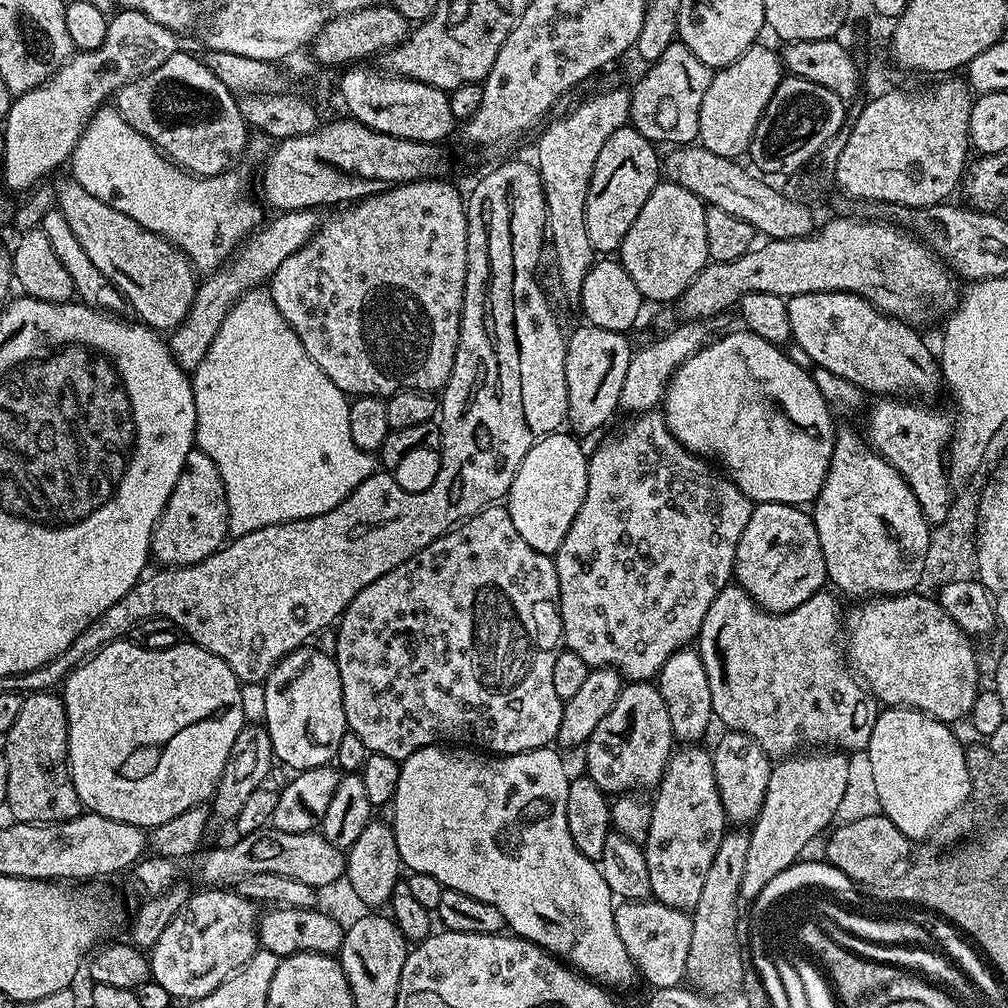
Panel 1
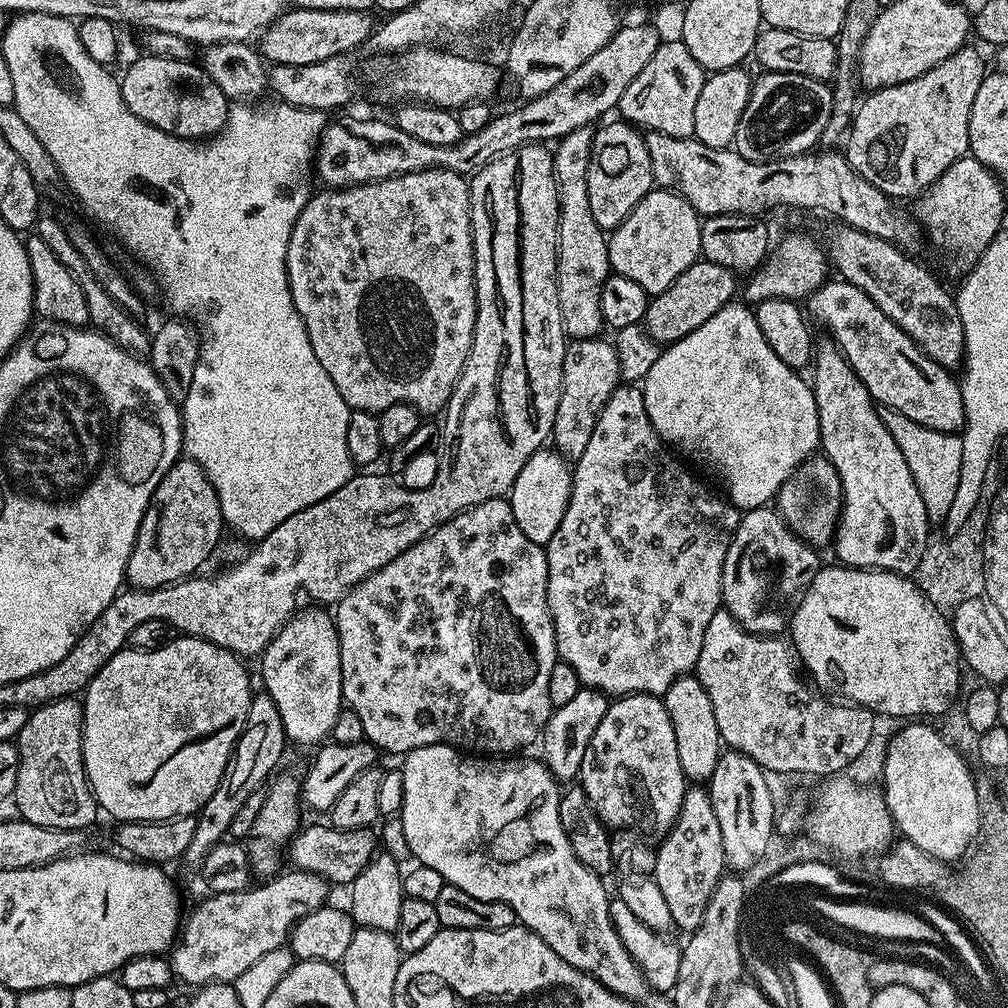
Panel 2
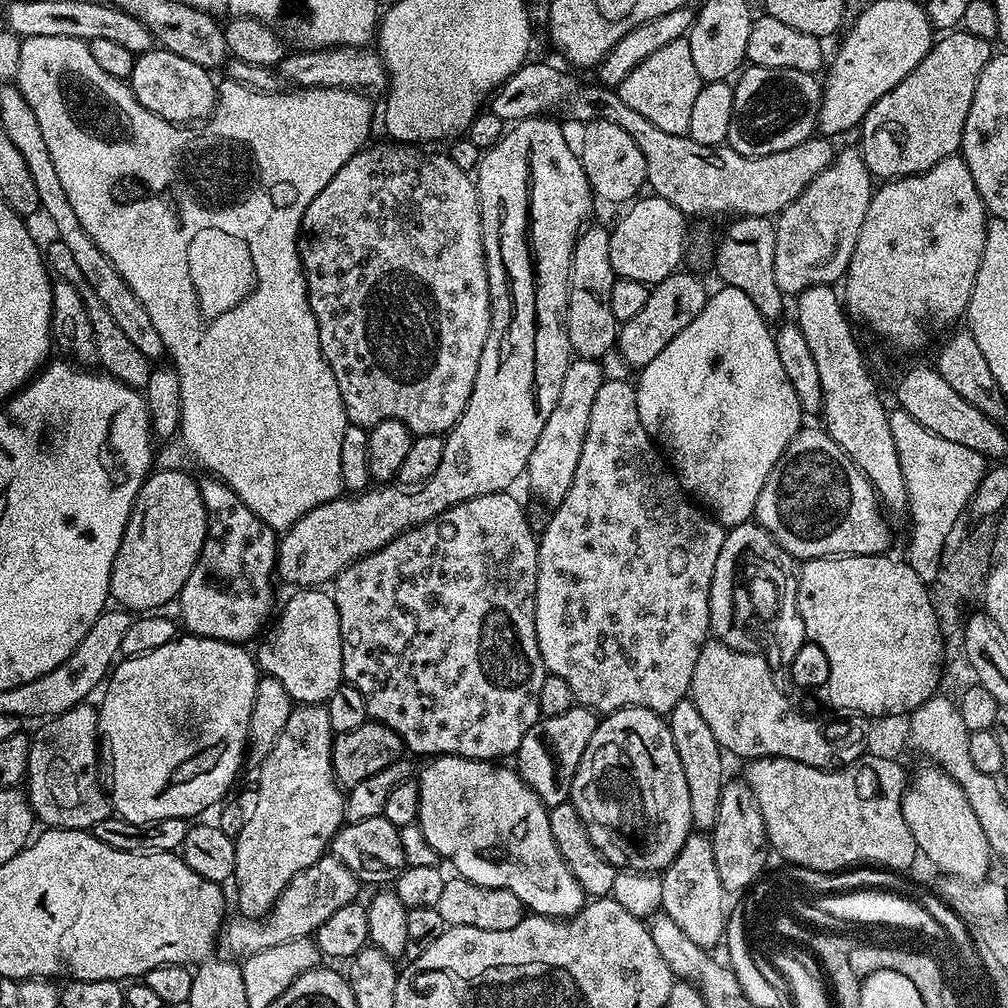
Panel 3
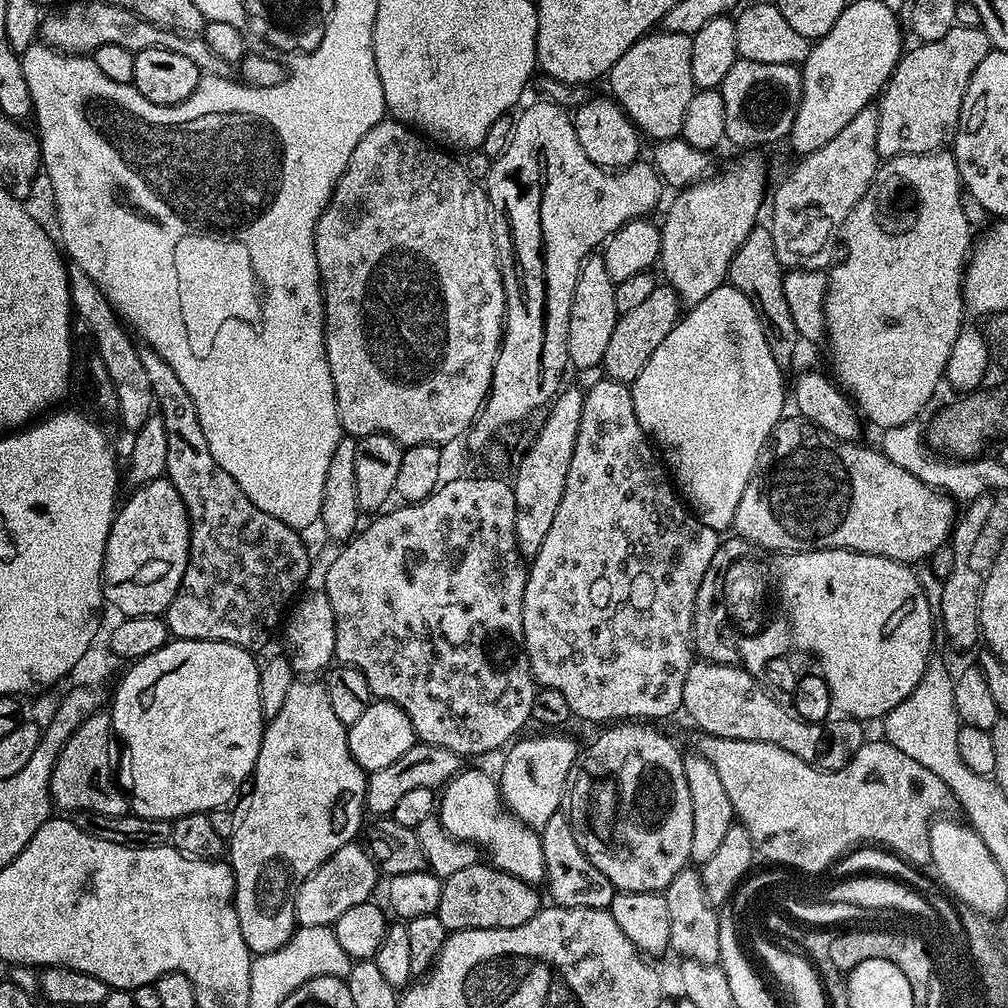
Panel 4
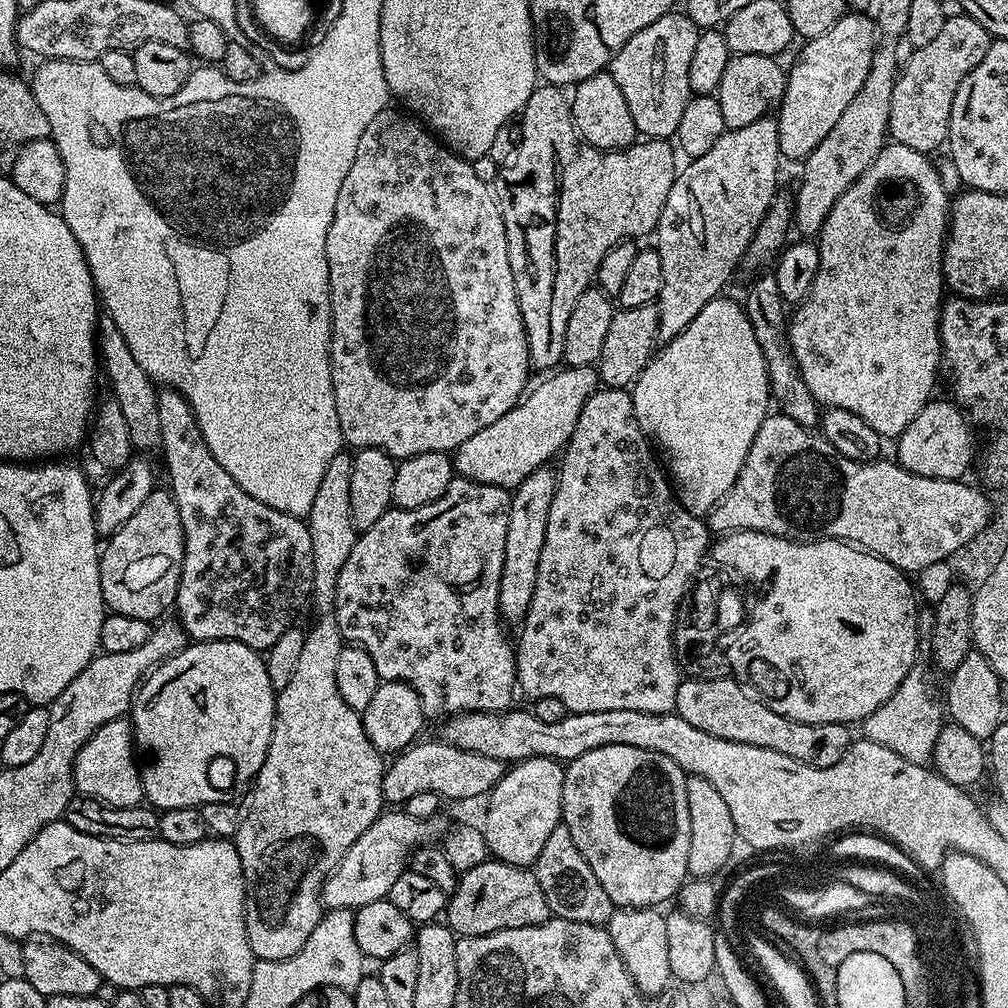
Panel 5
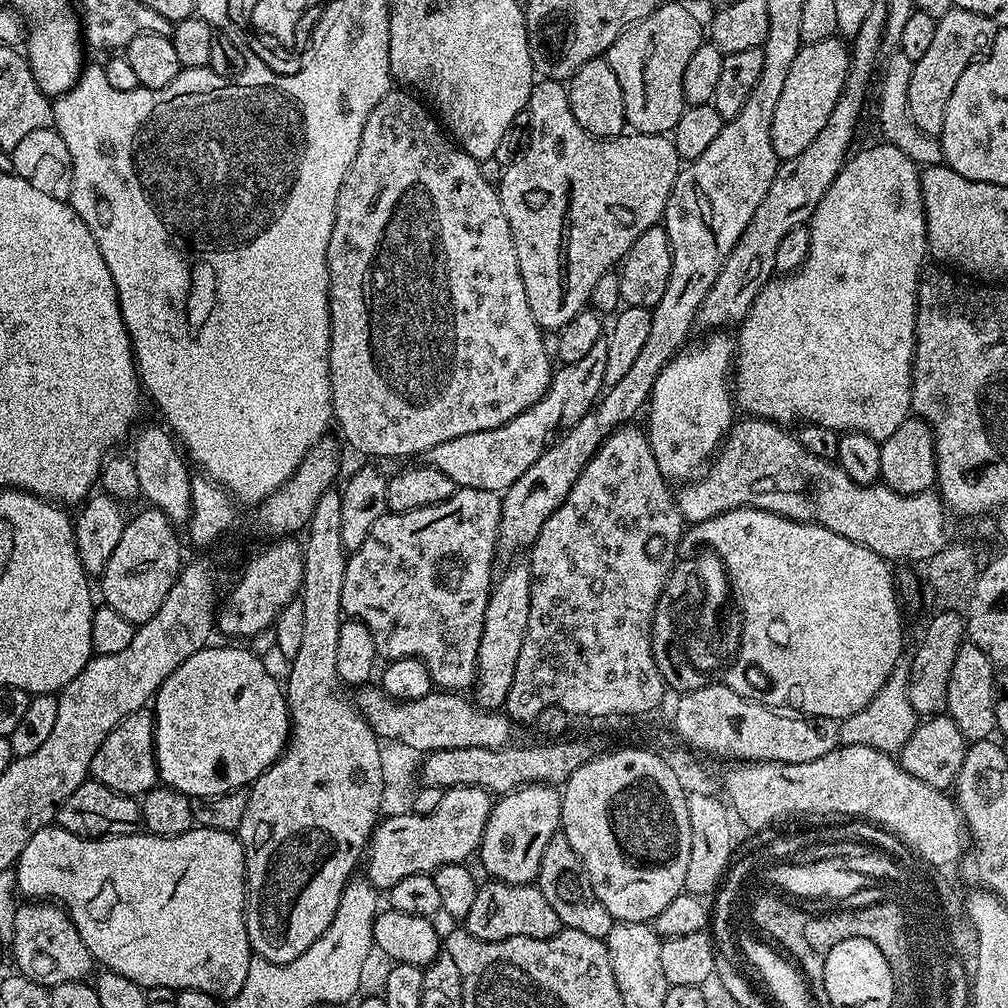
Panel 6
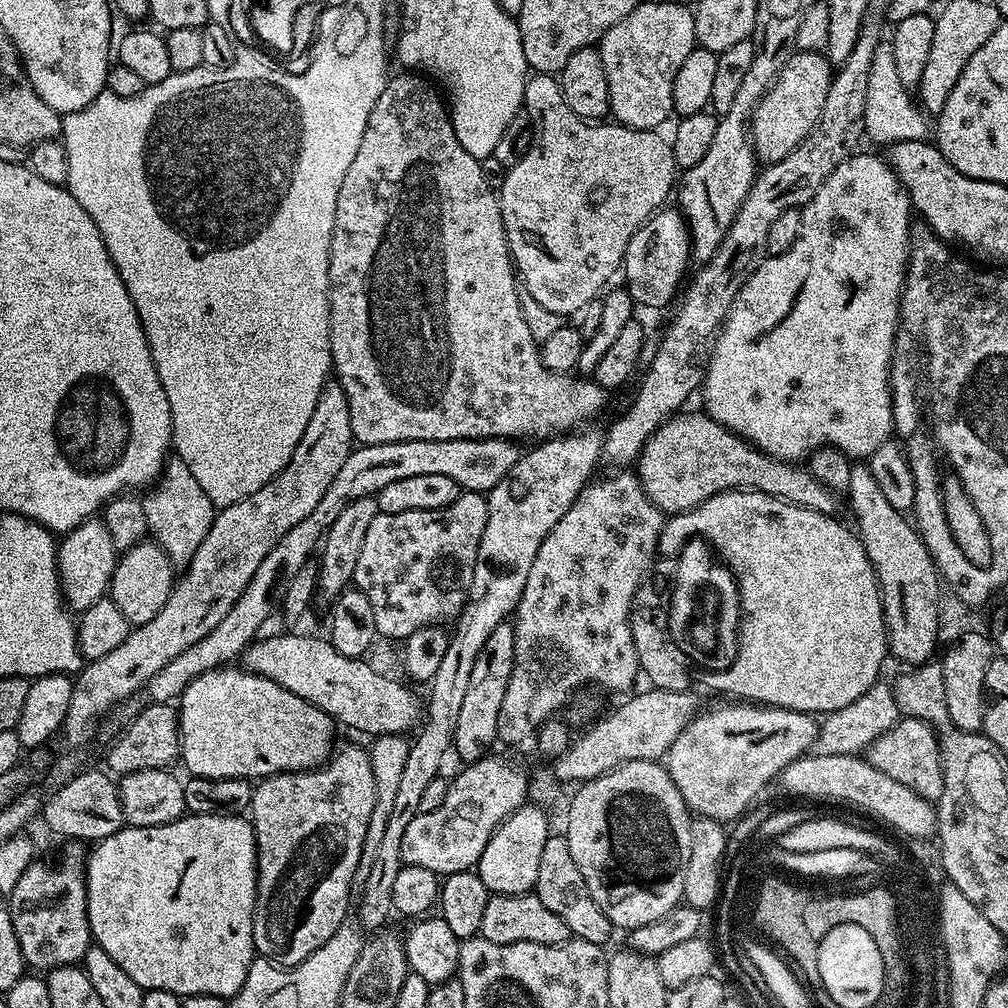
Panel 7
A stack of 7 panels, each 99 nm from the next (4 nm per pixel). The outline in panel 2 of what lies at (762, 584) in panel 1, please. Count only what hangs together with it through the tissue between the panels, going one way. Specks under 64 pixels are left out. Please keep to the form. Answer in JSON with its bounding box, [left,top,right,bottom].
[722,507,822,636]

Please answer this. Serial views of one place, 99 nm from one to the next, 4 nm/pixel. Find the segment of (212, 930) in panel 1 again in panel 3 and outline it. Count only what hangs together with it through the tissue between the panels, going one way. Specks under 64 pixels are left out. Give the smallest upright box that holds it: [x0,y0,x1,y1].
[222,854,358,958]

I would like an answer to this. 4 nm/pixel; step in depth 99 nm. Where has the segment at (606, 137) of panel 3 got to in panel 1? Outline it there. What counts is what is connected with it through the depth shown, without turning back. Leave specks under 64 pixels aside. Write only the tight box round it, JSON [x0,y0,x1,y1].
[586,126,662,254]

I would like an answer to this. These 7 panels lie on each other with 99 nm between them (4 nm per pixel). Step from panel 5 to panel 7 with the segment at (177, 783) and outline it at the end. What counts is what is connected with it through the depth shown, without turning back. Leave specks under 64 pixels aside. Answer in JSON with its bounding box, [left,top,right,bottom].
[178,666,337,781]

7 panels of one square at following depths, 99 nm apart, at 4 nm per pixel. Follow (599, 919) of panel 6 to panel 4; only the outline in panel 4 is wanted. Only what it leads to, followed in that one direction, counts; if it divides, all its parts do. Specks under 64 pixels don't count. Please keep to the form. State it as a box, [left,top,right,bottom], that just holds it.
[539,811,617,909]

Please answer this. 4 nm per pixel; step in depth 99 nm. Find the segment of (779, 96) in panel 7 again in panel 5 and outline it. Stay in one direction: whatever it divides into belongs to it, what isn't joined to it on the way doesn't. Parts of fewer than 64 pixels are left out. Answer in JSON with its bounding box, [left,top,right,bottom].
[774,10,877,161]

